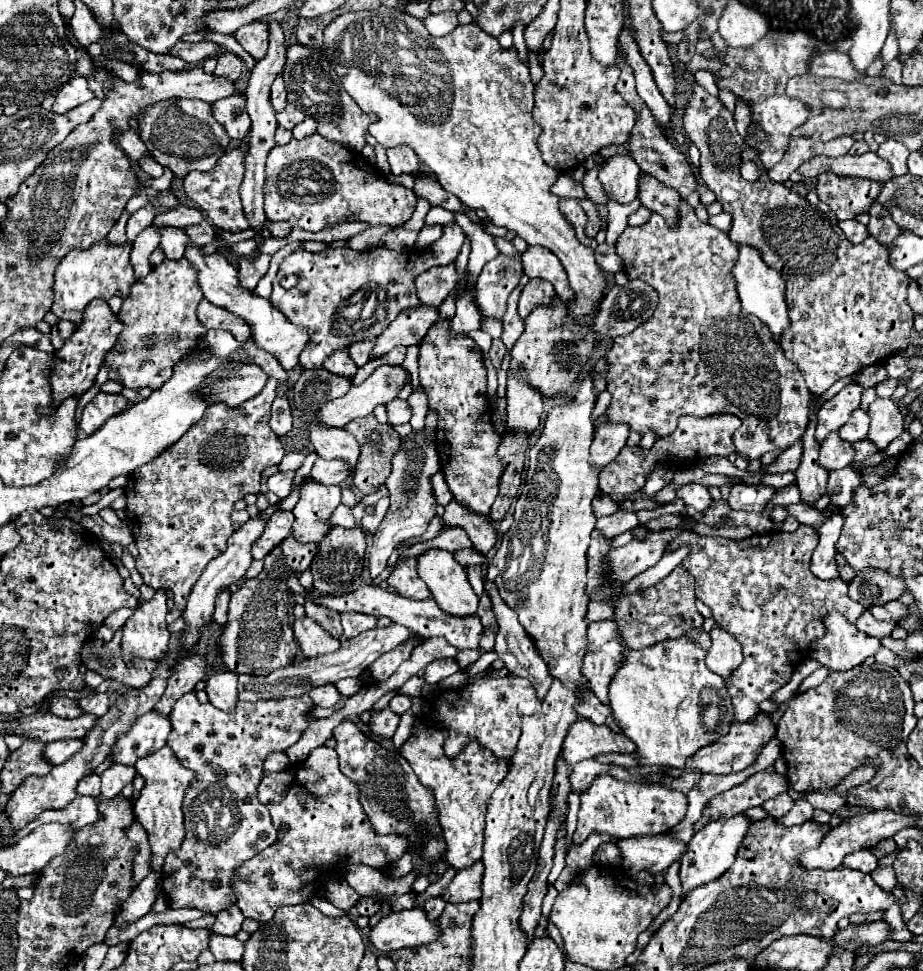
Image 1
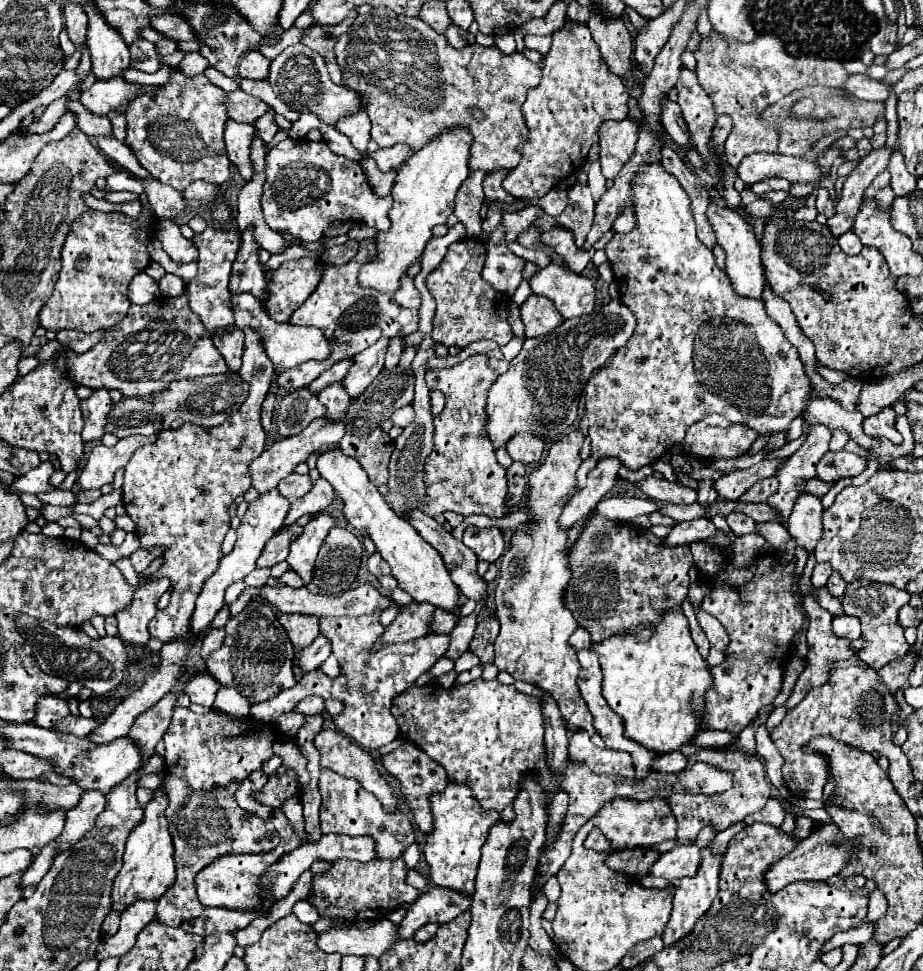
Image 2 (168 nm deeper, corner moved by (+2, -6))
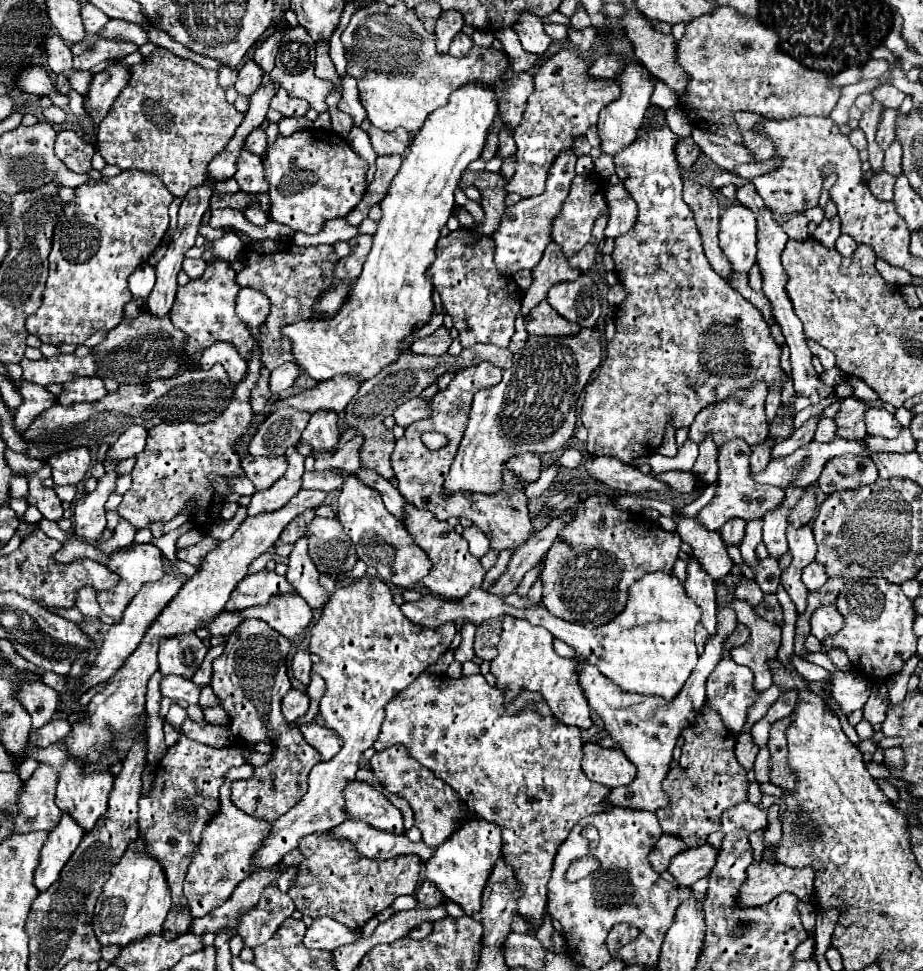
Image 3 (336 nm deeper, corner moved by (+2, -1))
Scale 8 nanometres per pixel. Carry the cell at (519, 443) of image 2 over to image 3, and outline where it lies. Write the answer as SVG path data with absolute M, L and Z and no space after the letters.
M523 453L513 459L509 459L507 469L513 471L513 475L525 483L533 483L539 479L541 473L541 459L535 453Z

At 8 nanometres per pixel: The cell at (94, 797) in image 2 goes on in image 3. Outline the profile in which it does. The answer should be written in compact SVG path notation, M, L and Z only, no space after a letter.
M63 815L61 823L53 829L53 833L49 833L41 849L39 865L35 869L35 879L33 879L37 891L49 889L57 881L61 869L65 867L65 863L81 843L81 839L83 839L81 827L71 817Z

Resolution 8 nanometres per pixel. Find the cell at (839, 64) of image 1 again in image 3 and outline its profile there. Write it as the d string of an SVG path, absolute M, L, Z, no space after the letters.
M881 85L879 89L873 91L873 97L877 101L883 103L883 107L891 107L891 109L899 109L903 99L905 99L905 93L901 93L897 87L893 85Z

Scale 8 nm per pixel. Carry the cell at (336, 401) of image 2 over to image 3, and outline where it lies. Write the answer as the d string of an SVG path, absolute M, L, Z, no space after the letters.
M315 413L309 419L307 429L301 435L301 441L305 441L313 453L321 451L335 451L339 443L339 427L337 427L337 413Z

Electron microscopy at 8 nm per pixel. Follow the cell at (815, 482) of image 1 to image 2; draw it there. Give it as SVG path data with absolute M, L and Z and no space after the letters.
M805 492L801 494L801 498L797 498L793 514L787 522L787 530L791 532L795 542L803 544L809 552L821 540L821 514L821 498Z

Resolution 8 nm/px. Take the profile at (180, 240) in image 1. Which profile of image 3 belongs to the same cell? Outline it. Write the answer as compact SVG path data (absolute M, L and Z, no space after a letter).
M185 259L183 261L183 271L189 275L189 279L197 279L205 271L205 265L207 263L203 259Z

